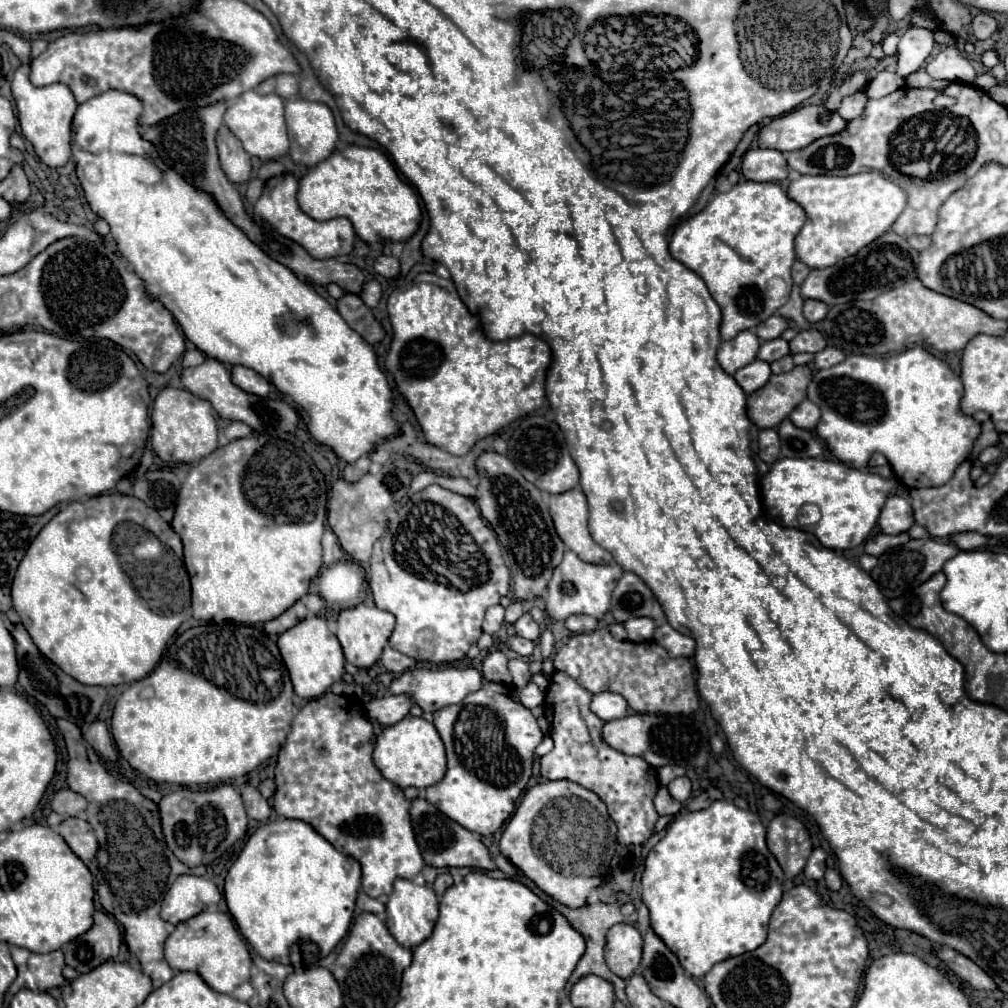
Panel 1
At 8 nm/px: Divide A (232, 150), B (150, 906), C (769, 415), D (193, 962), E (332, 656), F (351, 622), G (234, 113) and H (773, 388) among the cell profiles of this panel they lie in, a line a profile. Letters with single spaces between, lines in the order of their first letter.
A
B
C H
D
E
F
G

